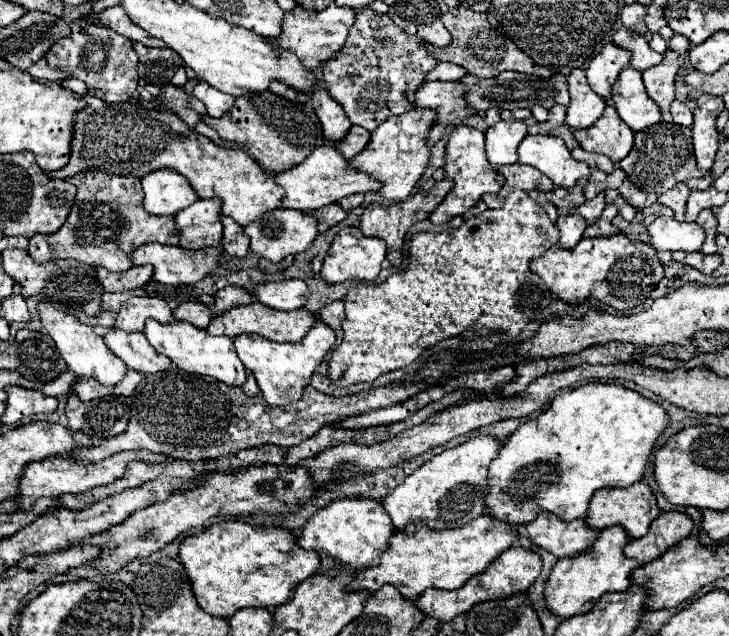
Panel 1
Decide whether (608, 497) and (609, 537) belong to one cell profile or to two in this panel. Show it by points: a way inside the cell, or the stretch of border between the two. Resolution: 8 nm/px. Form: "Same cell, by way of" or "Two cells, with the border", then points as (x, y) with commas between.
Two cells, with the border (601, 531), (604, 528), (609, 528), (610, 526), (623, 526), (631, 539)

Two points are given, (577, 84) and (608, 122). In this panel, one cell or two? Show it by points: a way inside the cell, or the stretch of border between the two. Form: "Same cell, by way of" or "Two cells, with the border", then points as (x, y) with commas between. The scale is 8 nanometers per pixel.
Two cells, with the border (571, 128), (588, 128), (588, 126), (594, 124), (604, 113), (608, 102)

